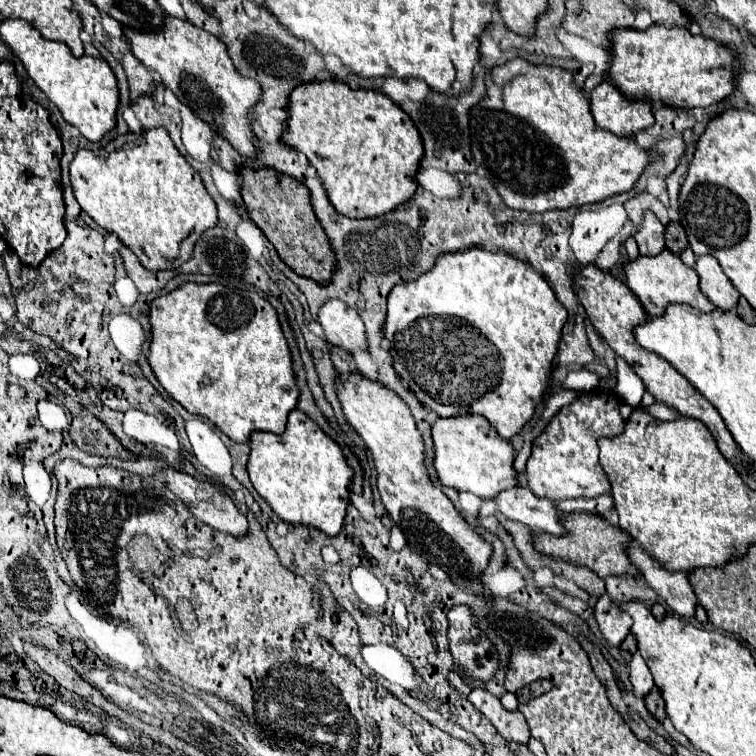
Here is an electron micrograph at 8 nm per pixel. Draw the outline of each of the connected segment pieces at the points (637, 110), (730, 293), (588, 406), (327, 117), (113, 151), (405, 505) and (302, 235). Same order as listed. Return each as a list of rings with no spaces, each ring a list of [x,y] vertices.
[[[601,82],[591,92],[591,114],[599,128],[615,136],[635,136],[655,124],[649,102],[625,100],[611,82]]]
[[[701,256],[697,258],[695,270],[699,274],[699,288],[701,292],[719,308],[719,310],[733,310],[739,300],[739,292],[731,284],[731,280],[721,270],[717,258]]]
[[[603,392],[583,394],[569,406],[563,406],[547,428],[533,440],[531,456],[527,460],[527,486],[537,498],[565,500],[579,496],[599,496],[609,492],[607,476],[599,464],[597,438],[615,436],[623,432],[617,396]]]
[[[337,80],[305,82],[289,94],[287,110],[287,130],[281,142],[307,156],[339,214],[381,216],[415,194],[421,138],[409,116],[387,96],[377,90],[353,90]]]
[[[165,128],[127,132],[99,150],[81,148],[71,162],[71,188],[83,212],[117,234],[147,270],[179,268],[201,232],[217,224],[215,202]]]
[[[357,372],[337,376],[335,390],[347,424],[371,452],[379,496],[395,526],[405,534],[407,544],[449,576],[477,584],[491,556],[491,546],[463,520],[441,488],[429,480],[423,464],[423,440],[409,408],[393,390]]]
[[[241,166],[239,192],[249,218],[263,230],[267,240],[275,246],[279,258],[297,274],[327,284],[331,280],[335,260],[329,242],[325,240],[325,232],[321,232],[321,226],[311,212],[309,190],[305,188],[305,184],[273,168],[261,168],[247,174],[247,168]]]

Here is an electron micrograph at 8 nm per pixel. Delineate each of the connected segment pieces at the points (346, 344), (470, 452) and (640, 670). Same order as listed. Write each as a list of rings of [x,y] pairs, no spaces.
[[[327,300],[317,314],[317,322],[325,330],[325,340],[347,352],[365,350],[365,326],[357,312],[341,300]]]
[[[463,414],[451,418],[437,418],[431,426],[433,438],[433,466],[439,482],[455,490],[471,492],[479,498],[493,498],[497,492],[517,484],[513,470],[515,452],[511,444],[493,432],[489,422],[477,414]]]
[[[639,652],[633,654],[633,660],[629,662],[629,678],[631,678],[631,684],[633,684],[633,694],[637,698],[645,698],[651,690],[653,690],[653,676],[645,664],[645,660],[641,658]]]

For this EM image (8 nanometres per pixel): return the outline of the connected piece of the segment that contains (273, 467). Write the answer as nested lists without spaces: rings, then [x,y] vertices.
[[[293,410],[283,434],[253,432],[247,472],[253,488],[271,510],[289,524],[313,526],[329,536],[339,534],[349,504],[353,470],[347,466],[341,448],[301,410]]]

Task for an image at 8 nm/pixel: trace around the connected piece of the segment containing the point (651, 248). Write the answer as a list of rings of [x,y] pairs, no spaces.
[[[651,210],[643,214],[643,224],[637,230],[635,240],[643,256],[659,254],[665,248],[665,226],[657,220],[657,216]]]

